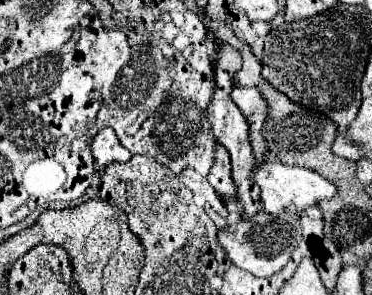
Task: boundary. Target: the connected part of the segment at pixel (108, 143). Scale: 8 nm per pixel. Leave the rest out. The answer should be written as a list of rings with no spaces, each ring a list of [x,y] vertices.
[[[110,126],[102,128],[96,138],[92,140],[92,154],[94,154],[94,168],[100,174],[100,170],[110,164],[110,162],[126,162],[132,158],[130,150],[126,150],[120,142],[118,136],[114,134],[114,130],[110,130]]]

